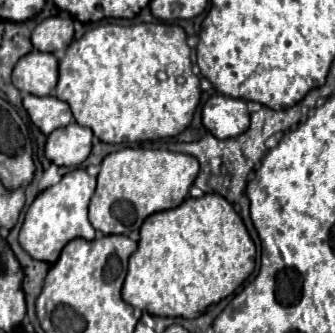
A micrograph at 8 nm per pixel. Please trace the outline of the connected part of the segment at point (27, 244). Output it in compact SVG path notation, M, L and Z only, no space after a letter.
M76 168L76 170L68 172L58 184L40 192L24 216L24 224L20 230L20 246L32 258L54 264L58 260L62 248L70 240L74 240L74 238L92 240L96 236L96 230L92 228L92 224L88 220L88 202L90 202L94 190L96 190L96 178L90 176L84 168Z

